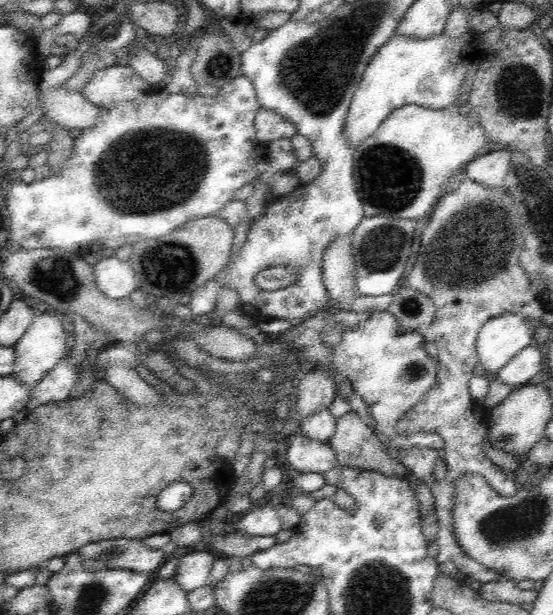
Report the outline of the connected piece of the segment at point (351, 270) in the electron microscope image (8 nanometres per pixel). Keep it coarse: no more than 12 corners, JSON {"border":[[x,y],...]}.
{"border":[[353,232],[329,241],[322,280],[331,303],[350,310],[357,298]]}

